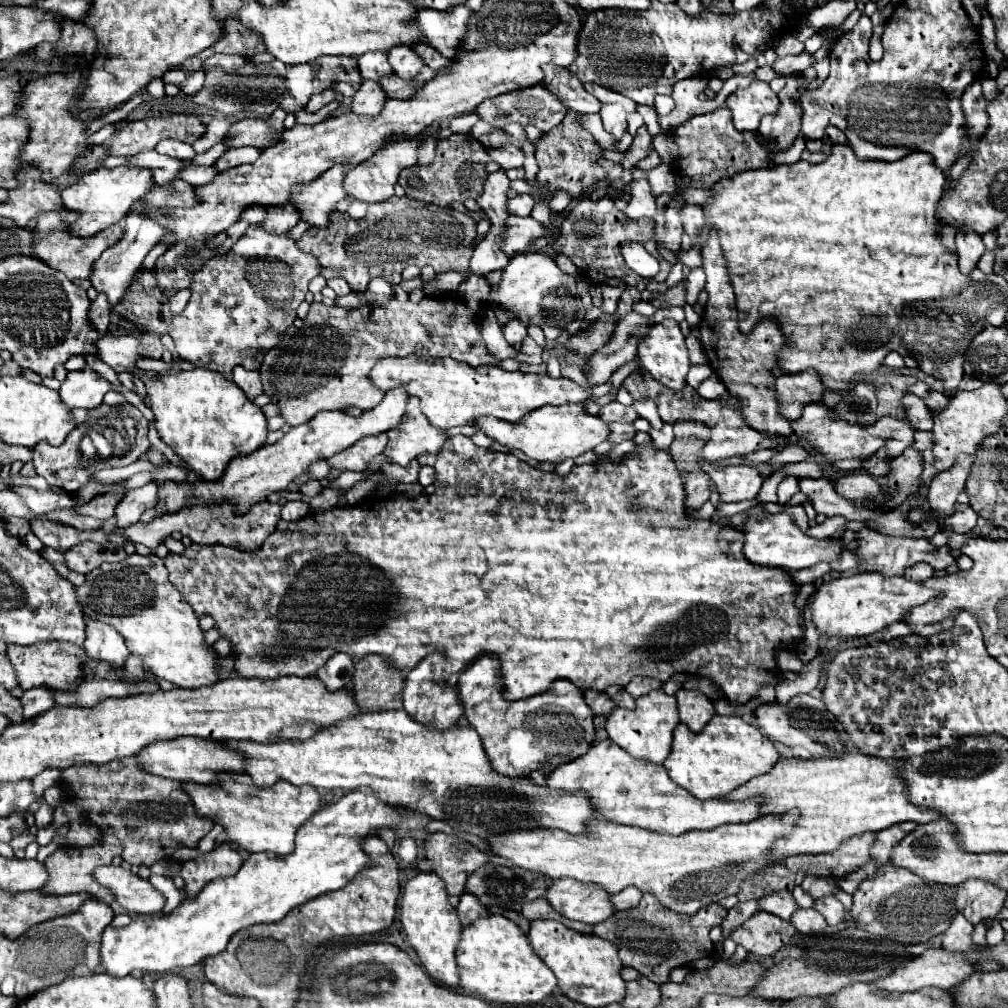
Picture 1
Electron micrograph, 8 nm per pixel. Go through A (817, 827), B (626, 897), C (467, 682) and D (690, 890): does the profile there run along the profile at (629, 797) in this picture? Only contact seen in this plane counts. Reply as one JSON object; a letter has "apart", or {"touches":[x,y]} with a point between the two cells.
{"A":{"touches":[746,800]},"B":"apart","C":{"touches":[571,760]},"D":{"touches":[672,834]}}

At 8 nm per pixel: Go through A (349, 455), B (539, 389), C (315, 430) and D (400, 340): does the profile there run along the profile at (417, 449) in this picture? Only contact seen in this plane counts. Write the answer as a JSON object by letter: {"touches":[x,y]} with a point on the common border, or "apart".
{"A":{"touches":[387,442]},"B":{"touches":[425,414]},"C":{"touches":[401,417]},"D":"apart"}

